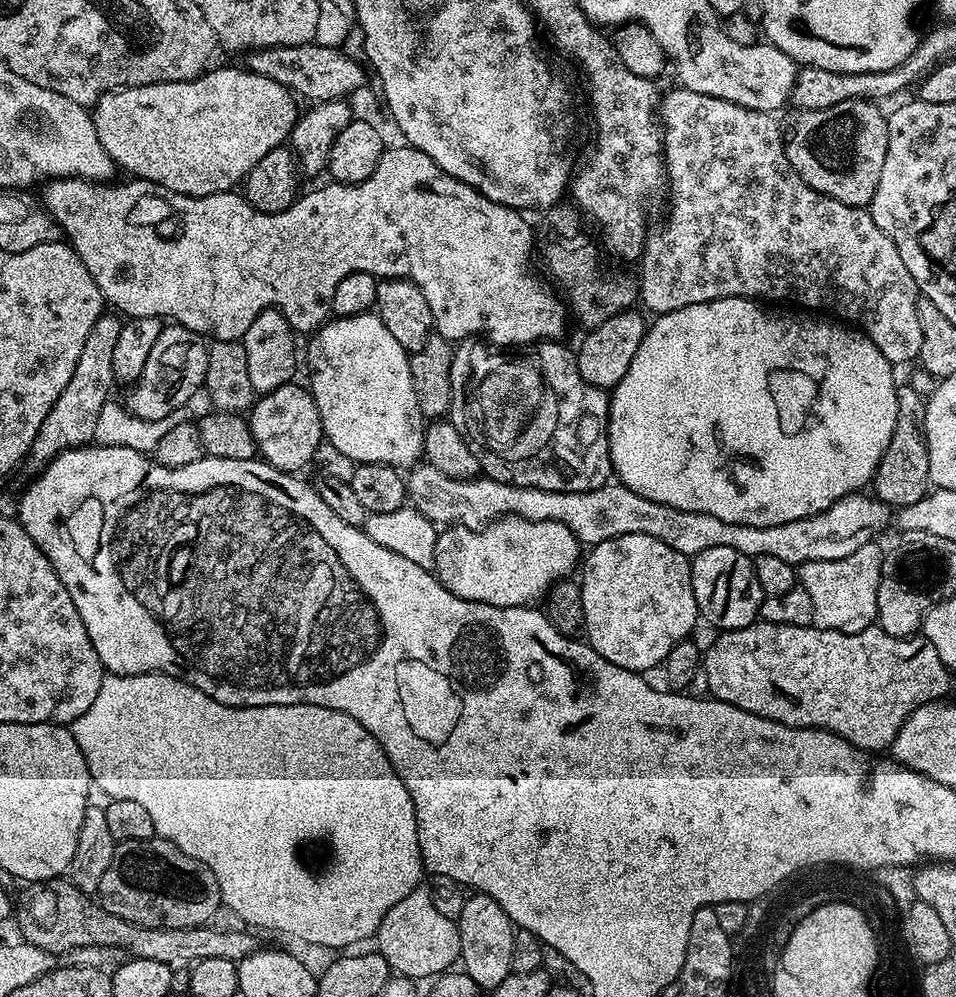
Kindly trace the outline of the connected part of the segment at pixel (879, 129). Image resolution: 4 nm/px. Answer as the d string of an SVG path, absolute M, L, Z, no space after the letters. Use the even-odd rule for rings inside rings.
M851 100L838 102L838 106L826 110L798 108L789 111L782 131L790 166L794 166L800 177L824 196L855 208L871 205L874 190L878 190L878 178L882 178L882 162L886 162L888 145L888 121L880 108L876 102ZM856 164L865 164L868 172L852 172Z

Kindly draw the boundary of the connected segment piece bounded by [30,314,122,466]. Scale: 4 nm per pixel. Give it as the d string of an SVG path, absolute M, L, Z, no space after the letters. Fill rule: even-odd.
M105 314L94 324L94 330L90 330L90 338L86 338L86 346L82 346L78 366L74 366L74 374L70 382L66 382L66 390L58 394L58 402L54 402L50 414L46 414L32 443L30 460L39 466L47 466L60 453L91 445L97 439L100 416L105 413L105 404L110 400L108 391L114 385L114 346L118 343L121 323L119 315Z

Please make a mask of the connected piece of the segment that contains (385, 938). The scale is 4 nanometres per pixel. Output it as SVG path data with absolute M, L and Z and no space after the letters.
M427 885L416 887L401 902L387 911L376 931L374 943L380 956L386 958L389 969L399 977L411 980L434 978L449 971L461 954L459 923L436 908Z

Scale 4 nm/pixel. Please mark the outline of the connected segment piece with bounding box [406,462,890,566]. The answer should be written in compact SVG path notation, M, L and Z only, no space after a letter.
M420 462L407 473L408 500L415 511L420 512L437 526L461 526L464 528L483 528L501 516L521 516L527 520L557 520L562 522L576 535L581 545L591 546L598 542L606 542L610 538L618 538L622 534L650 534L650 538L658 538L658 542L666 542L674 550L678 550L689 558L697 556L702 550L714 546L730 546L742 554L758 557L762 554L774 554L774 558L782 558L782 562L790 562L794 566L819 560L841 560L854 550L866 546L872 539L872 532L884 528L888 524L889 505L875 495L853 494L843 496L824 512L816 516L807 516L798 522L786 522L782 526L742 526L734 522L722 522L722 518L714 518L701 512L686 512L650 498L642 498L634 494L626 485L609 482L603 488L589 492L543 492L537 488L513 488L497 480L477 478L474 480L451 480L446 474L434 470L426 462Z

